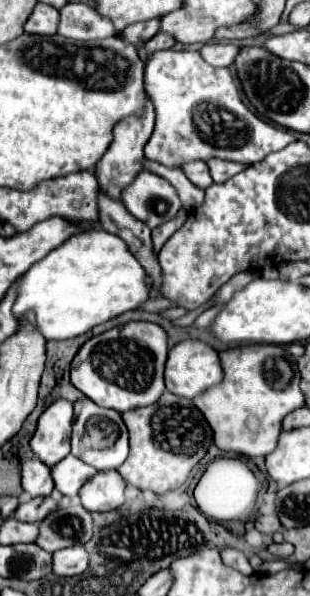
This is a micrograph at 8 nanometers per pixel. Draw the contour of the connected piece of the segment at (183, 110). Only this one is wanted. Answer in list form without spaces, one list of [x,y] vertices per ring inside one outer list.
[[[166,49],[162,53],[154,53],[146,61],[144,89],[150,95],[154,109],[156,109],[156,127],[154,127],[150,141],[144,147],[144,155],[146,155],[146,159],[158,161],[162,165],[180,167],[186,161],[210,159],[210,157],[220,157],[220,159],[252,165],[256,161],[262,161],[270,153],[284,149],[288,143],[294,141],[294,135],[290,133],[289,129],[262,121],[242,103],[238,87],[232,77],[232,71],[228,67],[214,69],[212,65],[206,65],[206,61],[202,61],[202,55],[198,51]]]

